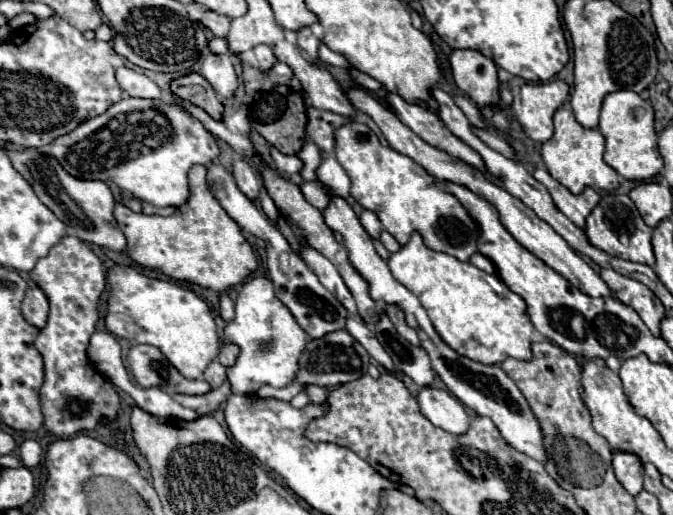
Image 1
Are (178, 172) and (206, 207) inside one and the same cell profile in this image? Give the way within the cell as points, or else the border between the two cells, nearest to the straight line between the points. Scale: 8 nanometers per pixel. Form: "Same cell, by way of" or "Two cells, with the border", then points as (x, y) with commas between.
Two cells, with the border (176, 208), (185, 205), (188, 202), (188, 199), (190, 198), (191, 189), (188, 177), (190, 169), (194, 165), (207, 166)

